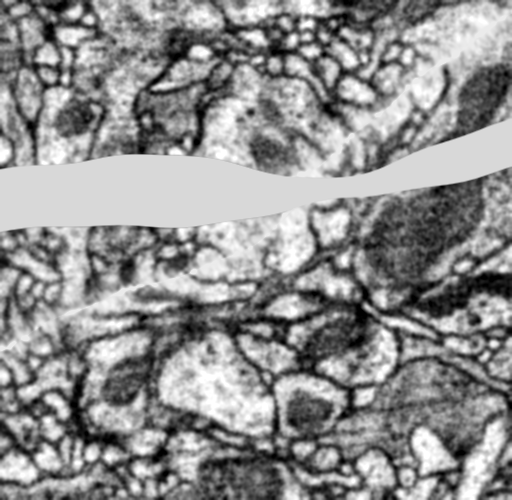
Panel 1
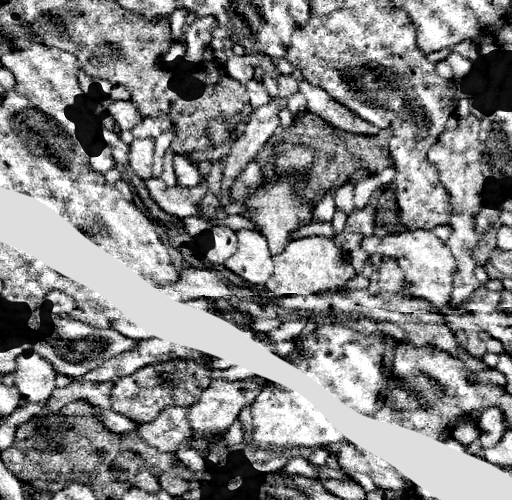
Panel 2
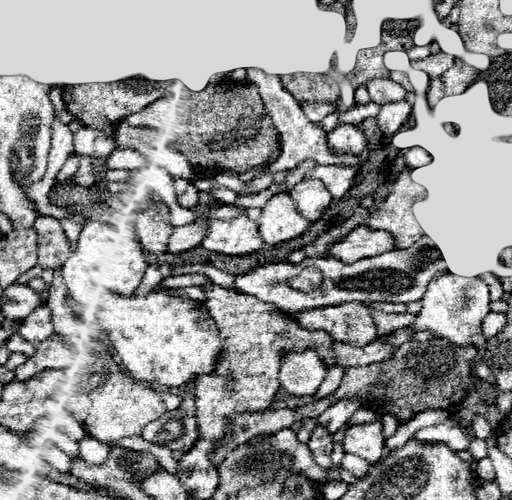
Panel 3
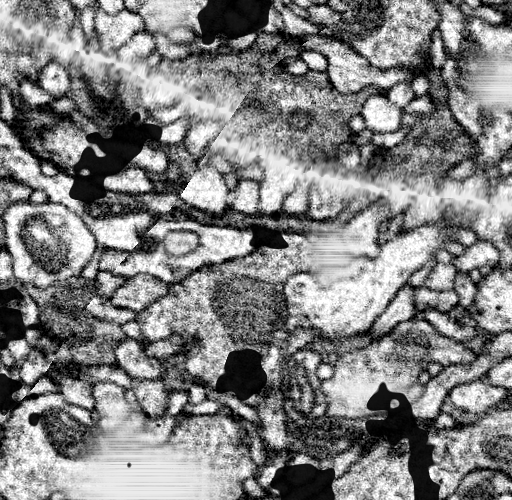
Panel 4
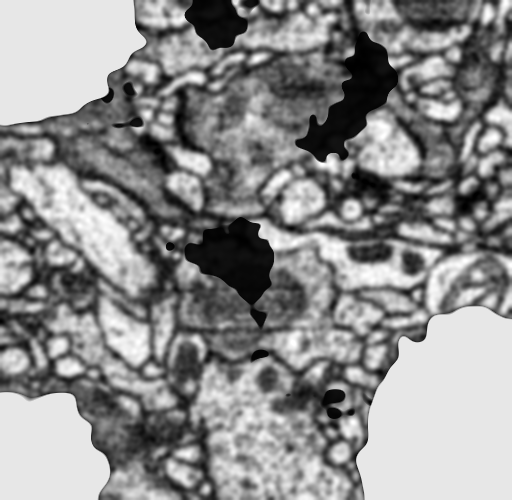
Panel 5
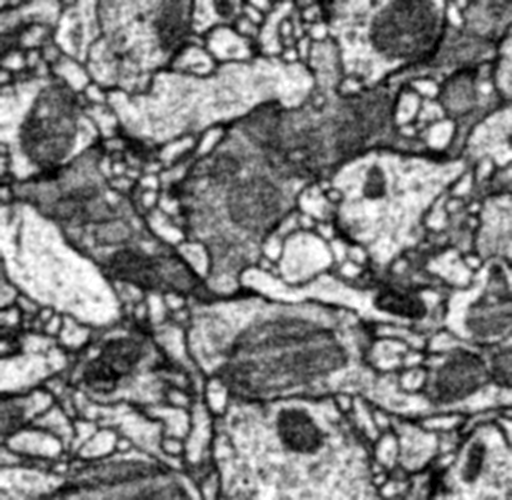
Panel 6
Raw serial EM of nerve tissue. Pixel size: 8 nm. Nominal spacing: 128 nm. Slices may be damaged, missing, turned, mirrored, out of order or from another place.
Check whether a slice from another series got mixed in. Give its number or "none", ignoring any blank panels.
none

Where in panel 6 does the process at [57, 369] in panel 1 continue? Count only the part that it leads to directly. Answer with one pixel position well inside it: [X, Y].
[73, 337]

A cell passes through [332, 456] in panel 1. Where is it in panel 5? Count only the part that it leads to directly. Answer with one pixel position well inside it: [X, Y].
[373, 357]

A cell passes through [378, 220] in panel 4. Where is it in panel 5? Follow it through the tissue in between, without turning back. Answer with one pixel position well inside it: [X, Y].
[146, 232]

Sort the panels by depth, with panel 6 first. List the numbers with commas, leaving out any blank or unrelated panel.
6, 5, 4, 3, 2, 1

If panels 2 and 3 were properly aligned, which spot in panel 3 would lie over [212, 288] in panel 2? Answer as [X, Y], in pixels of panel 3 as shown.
[323, 251]

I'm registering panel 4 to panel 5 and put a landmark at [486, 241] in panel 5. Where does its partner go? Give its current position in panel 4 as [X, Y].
[39, 186]

